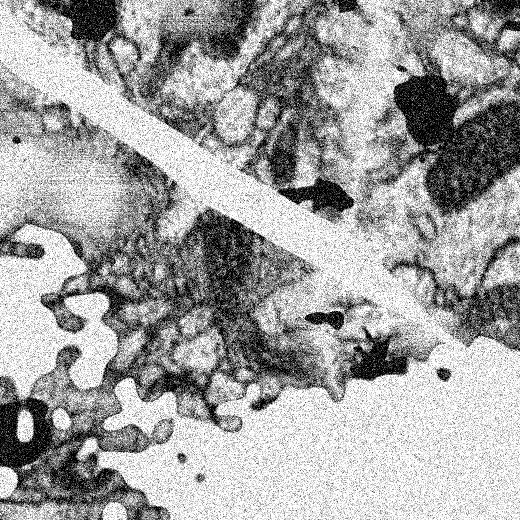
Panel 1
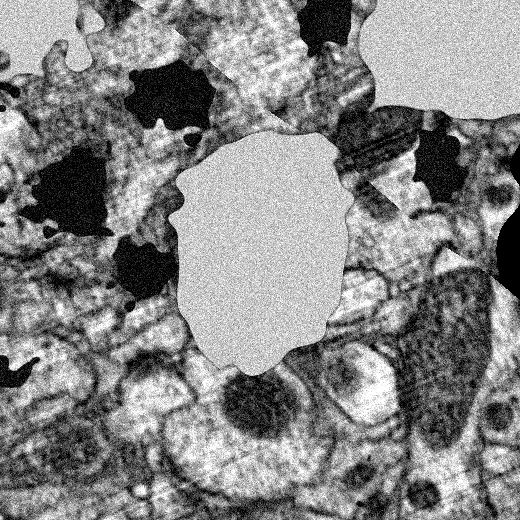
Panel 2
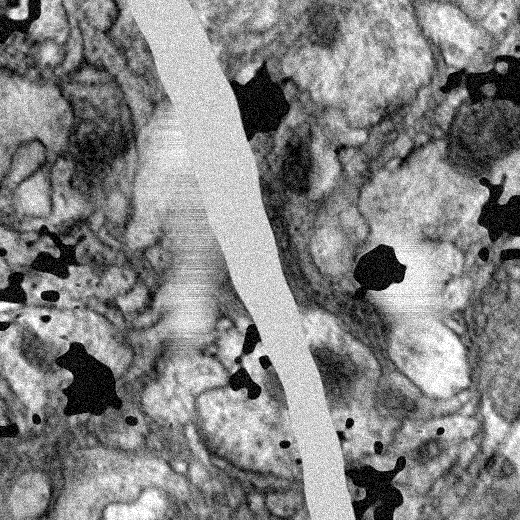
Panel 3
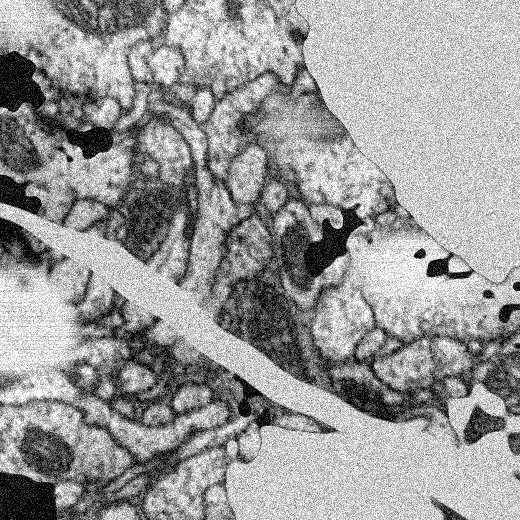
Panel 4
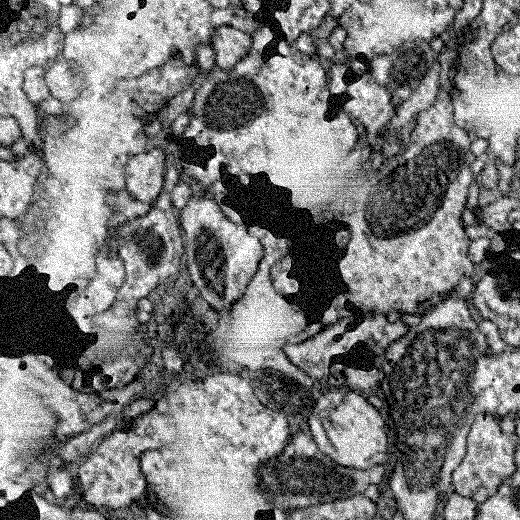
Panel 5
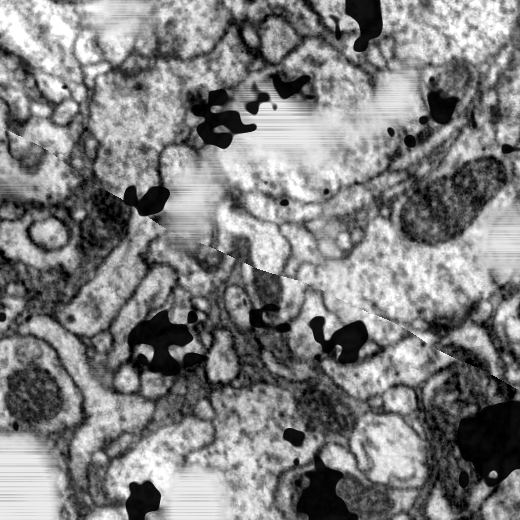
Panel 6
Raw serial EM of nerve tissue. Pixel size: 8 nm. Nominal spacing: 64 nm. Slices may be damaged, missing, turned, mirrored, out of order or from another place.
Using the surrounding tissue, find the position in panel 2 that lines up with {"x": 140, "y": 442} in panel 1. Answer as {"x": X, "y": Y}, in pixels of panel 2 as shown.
{"x": 125, "y": 418}

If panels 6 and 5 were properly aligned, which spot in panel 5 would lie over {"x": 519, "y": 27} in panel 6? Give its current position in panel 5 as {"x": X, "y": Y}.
{"x": 464, "y": 5}

